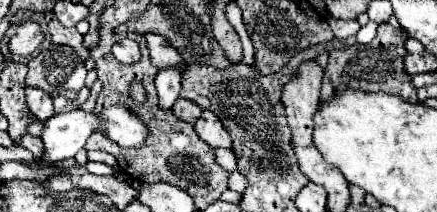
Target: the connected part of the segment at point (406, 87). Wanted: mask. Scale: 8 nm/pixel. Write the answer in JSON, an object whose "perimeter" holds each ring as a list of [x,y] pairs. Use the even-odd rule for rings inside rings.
{"perimeter":[[[390,24],[378,26],[376,40],[370,44],[354,44],[344,50],[332,50],[330,52],[330,62],[326,66],[326,76],[332,80],[334,90],[342,92],[344,88],[354,88],[354,90],[364,90],[364,92],[386,92],[386,94],[398,94],[406,102],[418,102],[416,98],[416,88],[412,86],[412,78],[406,74],[404,68],[404,56],[406,56],[406,40],[408,32],[404,28],[394,28]]]}

